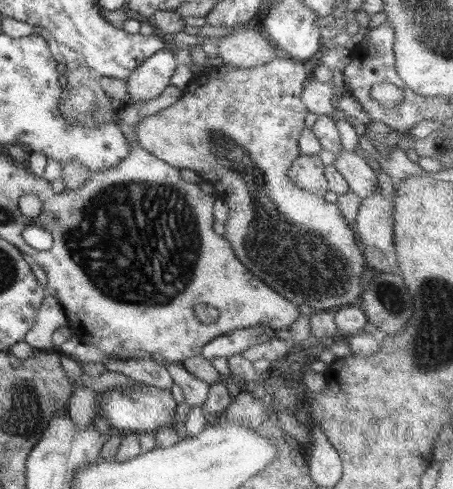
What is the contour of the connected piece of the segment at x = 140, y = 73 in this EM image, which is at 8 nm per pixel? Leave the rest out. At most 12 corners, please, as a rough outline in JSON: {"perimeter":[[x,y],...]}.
{"perimeter":[[172,48],[156,52],[129,75],[131,105],[171,86],[178,64]]}

